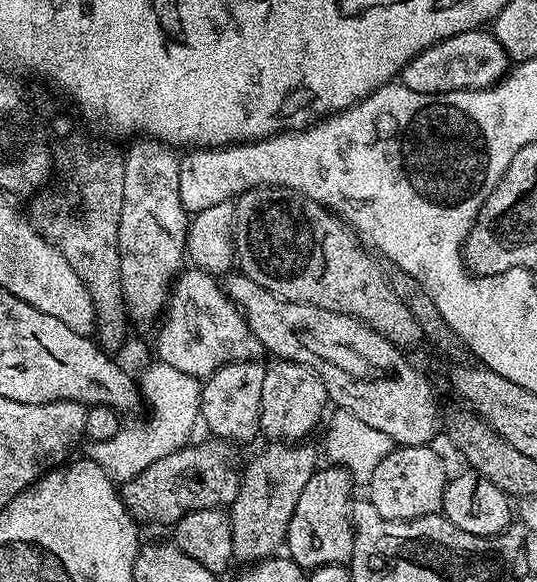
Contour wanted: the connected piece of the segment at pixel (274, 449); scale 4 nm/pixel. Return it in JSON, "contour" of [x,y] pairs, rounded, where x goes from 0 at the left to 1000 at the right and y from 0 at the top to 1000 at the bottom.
{"contour":[[[499,761],[499,770],[460,806],[451,806],[441,856],[428,869],[426,885],[434,911],[434,957],[453,973],[503,962],[529,940],[553,859],[590,809],[587,770],[572,761]]]}

